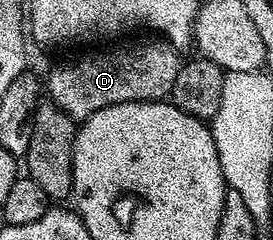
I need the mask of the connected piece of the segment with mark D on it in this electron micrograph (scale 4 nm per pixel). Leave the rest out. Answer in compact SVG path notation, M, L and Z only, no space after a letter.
M157 41L161 42L137 42L134 46L121 46L118 50L85 54L74 62L55 67L49 74L49 82L47 78L48 97L75 120L84 120L103 108L124 102L159 102L168 99L173 93L175 76L183 58L168 41Z

